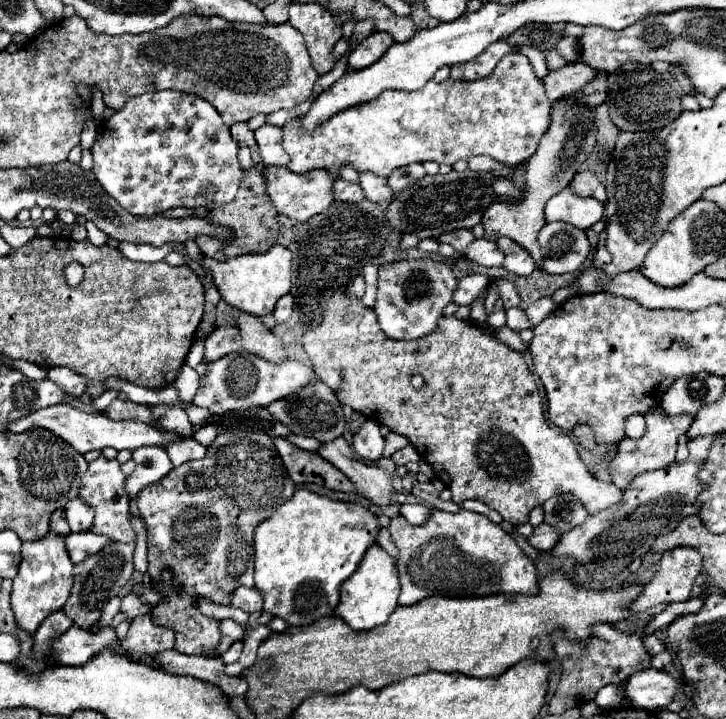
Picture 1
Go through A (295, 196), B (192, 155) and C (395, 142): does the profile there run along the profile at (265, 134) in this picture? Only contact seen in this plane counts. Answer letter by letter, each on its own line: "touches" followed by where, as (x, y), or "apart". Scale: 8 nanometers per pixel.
A: touches (276, 166)
B: apart
C: touches (284, 149)

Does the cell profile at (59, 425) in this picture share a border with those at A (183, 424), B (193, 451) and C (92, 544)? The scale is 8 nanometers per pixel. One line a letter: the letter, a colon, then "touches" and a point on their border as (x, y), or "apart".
A: touches (169, 430)
B: touches (174, 442)
C: apart

